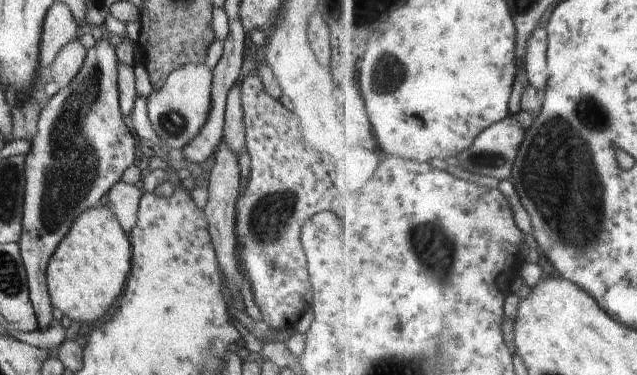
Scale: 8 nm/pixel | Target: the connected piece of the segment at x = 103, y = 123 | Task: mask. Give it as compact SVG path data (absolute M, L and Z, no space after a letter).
M100 40L87 49L87 56L81 70L41 108L37 122L37 134L31 139L31 149L25 154L25 190L22 214L23 232L19 237L20 253L28 278L29 294L37 318L37 331L46 332L55 324L53 307L47 292L46 270L49 259L59 243L67 236L71 225L79 214L99 206L101 198L121 182L123 172L135 161L135 144L129 128L123 122L117 90L117 54L115 45Z

